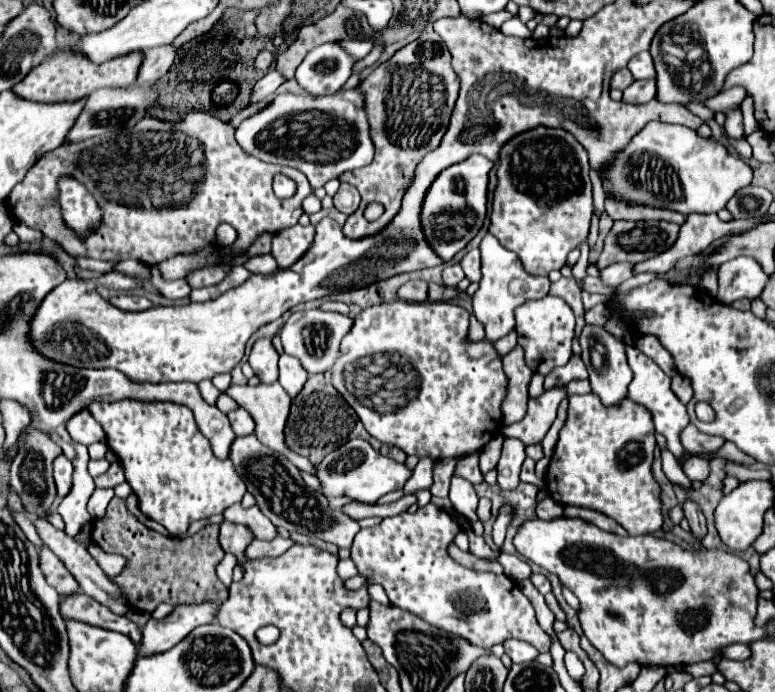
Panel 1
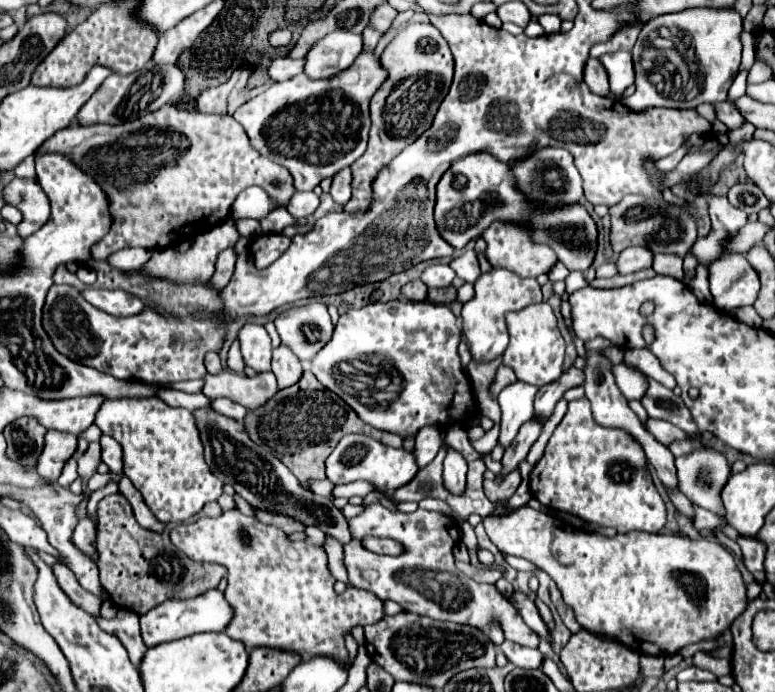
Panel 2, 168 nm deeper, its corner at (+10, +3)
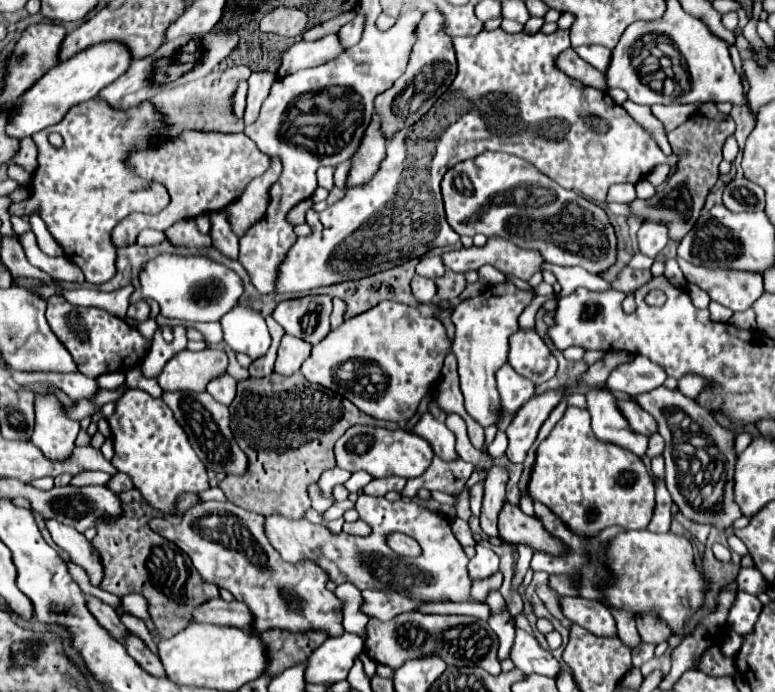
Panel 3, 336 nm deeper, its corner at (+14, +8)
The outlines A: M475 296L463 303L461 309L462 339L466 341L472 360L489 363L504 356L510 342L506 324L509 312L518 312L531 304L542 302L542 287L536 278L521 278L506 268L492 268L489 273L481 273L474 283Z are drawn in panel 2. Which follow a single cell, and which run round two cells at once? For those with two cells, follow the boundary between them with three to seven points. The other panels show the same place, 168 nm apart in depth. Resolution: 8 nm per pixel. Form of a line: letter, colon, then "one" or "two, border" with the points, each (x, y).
A: one

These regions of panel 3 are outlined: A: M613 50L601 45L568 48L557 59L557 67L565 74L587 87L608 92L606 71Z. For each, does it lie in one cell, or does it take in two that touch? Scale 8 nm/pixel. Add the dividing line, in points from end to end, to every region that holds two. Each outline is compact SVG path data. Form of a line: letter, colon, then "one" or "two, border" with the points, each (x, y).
A: two, border (575, 48), (574, 50), (586, 62), (605, 74)

